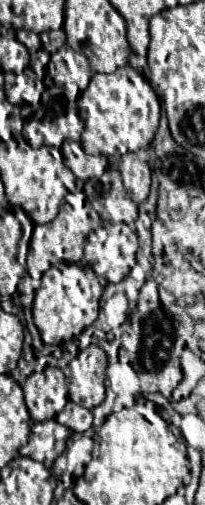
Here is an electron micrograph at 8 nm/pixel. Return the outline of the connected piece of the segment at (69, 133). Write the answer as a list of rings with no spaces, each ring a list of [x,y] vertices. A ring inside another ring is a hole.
[[[68,109],[49,120],[31,118],[24,122],[23,135],[31,147],[53,146],[60,148],[66,139],[80,141],[84,122],[77,109]]]

